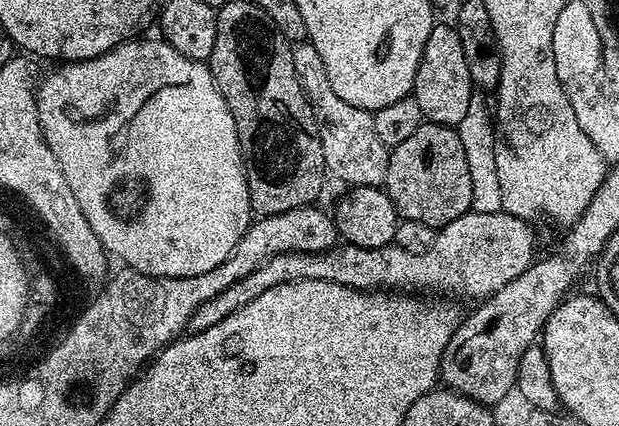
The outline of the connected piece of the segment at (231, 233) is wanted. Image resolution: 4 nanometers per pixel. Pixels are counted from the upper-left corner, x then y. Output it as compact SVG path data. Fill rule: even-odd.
M135 37L133 40L121 42L116 48L104 52L95 58L89 58L83 62L66 62L59 70L54 70L46 79L39 81L36 86L36 97L38 99L38 119L42 124L42 134L46 137L46 143L50 148L56 160L63 163L68 186L72 188L72 196L78 197L82 209L85 210L84 220L96 232L96 236L102 241L105 249L111 255L121 254L130 259L131 269L139 270L142 274L151 274L157 278L183 278L184 276L200 276L200 272L212 272L224 260L232 257L234 250L240 244L240 240L246 235L252 221L252 211L250 208L250 197L248 196L248 184L246 183L246 165L242 163L242 149L238 143L238 133L236 124L232 120L232 112L220 92L220 88L214 83L214 77L206 62L197 62L172 48L166 42L154 38ZM123 177L135 180L145 179L147 190L152 196L162 196L162 214L156 212L150 218L142 217L137 222L162 222L162 234L142 234L140 236L126 236L120 238L122 234L108 234L108 206L106 203L106 193L110 187Z

